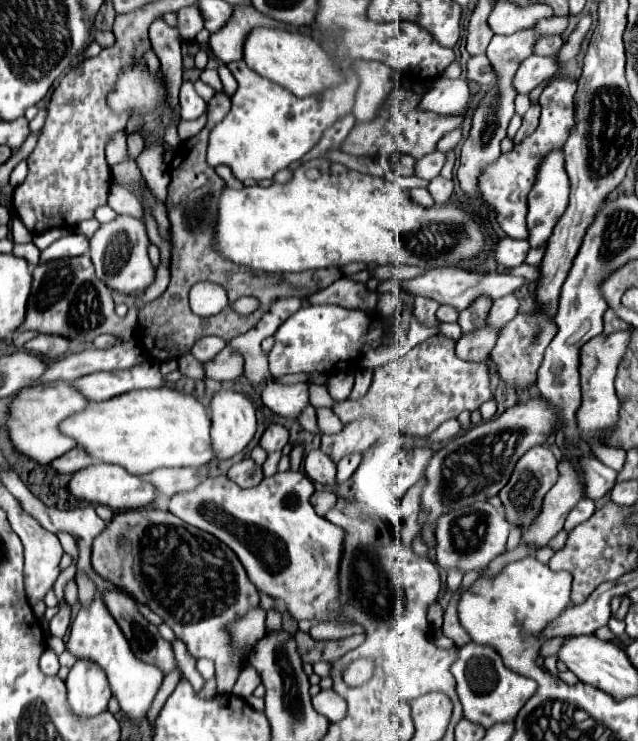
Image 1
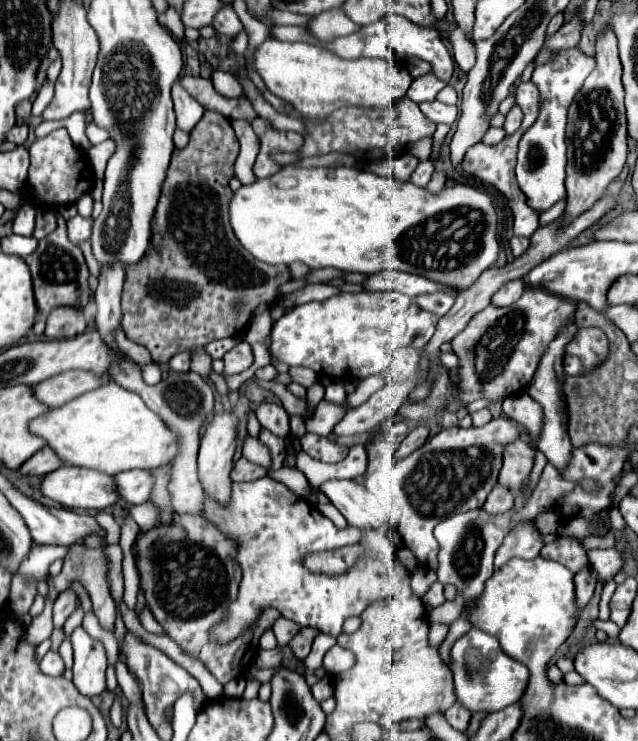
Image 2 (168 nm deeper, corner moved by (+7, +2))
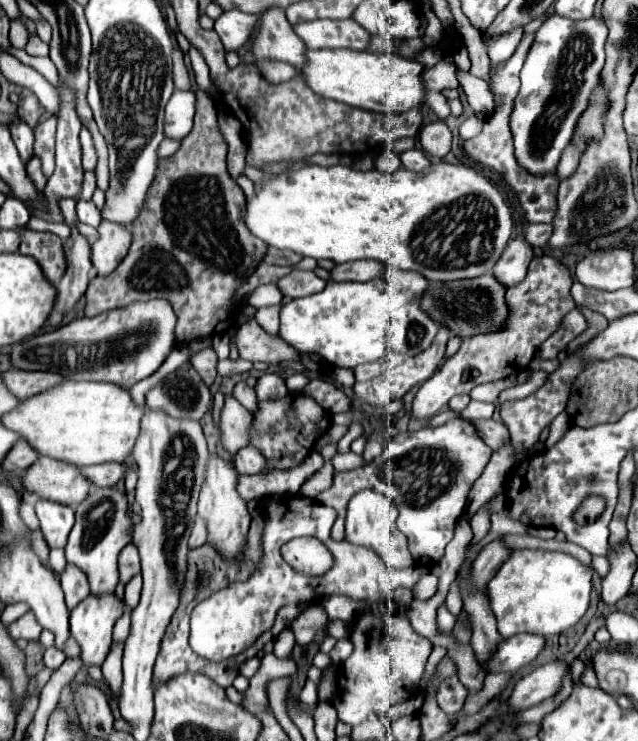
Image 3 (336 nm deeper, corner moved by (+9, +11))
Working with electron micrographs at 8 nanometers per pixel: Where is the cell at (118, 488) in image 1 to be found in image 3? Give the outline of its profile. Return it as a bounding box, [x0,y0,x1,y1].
[23,456,93,506]

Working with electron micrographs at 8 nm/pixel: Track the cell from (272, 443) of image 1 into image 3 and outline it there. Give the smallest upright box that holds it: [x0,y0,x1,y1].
[255,372,287,402]

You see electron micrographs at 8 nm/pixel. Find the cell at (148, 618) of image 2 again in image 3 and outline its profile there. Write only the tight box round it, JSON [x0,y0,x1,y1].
[125,574,141,608]

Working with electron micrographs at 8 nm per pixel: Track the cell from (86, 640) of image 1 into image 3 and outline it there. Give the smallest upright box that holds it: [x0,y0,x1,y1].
[65,488,131,596]

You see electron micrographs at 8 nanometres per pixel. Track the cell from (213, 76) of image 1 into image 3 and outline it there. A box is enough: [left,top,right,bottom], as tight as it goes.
[173,48,191,90]

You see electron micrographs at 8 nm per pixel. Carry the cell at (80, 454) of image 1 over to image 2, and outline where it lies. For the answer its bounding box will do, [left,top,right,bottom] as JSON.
[19,447,63,475]

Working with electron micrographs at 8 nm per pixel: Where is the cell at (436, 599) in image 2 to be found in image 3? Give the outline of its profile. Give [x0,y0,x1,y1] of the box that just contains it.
[415,574,439,600]

